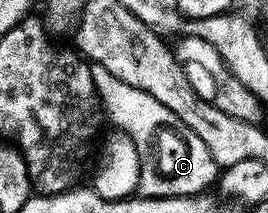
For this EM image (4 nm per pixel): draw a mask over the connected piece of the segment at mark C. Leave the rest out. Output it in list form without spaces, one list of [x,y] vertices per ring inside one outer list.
[[[104,88],[101,97],[106,108],[110,112],[112,109],[116,113],[114,128],[118,132],[127,133],[135,140],[139,160],[138,196],[193,197],[197,193],[210,190],[217,181],[217,166],[213,155],[209,155],[209,147],[205,147],[205,143],[201,143],[201,135],[193,135],[193,131],[189,131],[189,127],[185,127],[185,123],[181,123],[181,119],[177,119],[177,115],[173,115],[169,111],[169,107],[157,103],[157,99],[153,99],[153,95],[140,89],[133,89],[130,92],[115,89]]]

